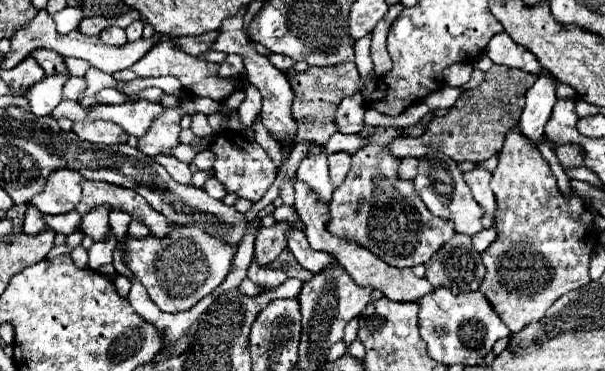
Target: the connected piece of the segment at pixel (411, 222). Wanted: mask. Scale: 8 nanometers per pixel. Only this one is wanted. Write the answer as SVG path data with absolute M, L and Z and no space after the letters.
M376 128L374 134L368 138L368 144L362 146L356 154L352 154L352 168L342 182L340 188L334 190L332 202L330 202L330 232L346 236L356 240L360 246L372 250L380 260L384 260L390 266L396 268L412 268L418 264L426 264L436 250L440 250L452 236L452 224L448 220L440 220L430 216L428 208L420 200L420 196L414 192L414 184L410 180L398 178L398 164L400 158L396 158L390 152L390 144L394 142L396 132L390 128Z

